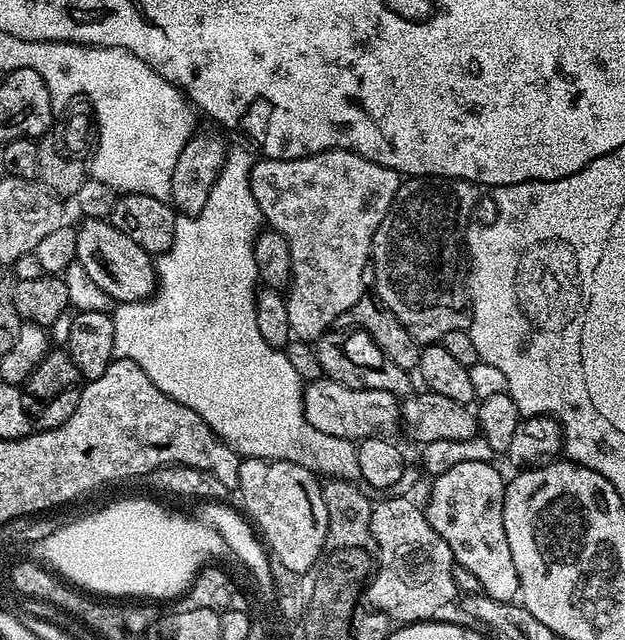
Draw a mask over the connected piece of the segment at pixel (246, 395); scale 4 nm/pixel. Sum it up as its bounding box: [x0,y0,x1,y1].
[111,147,357,478]

